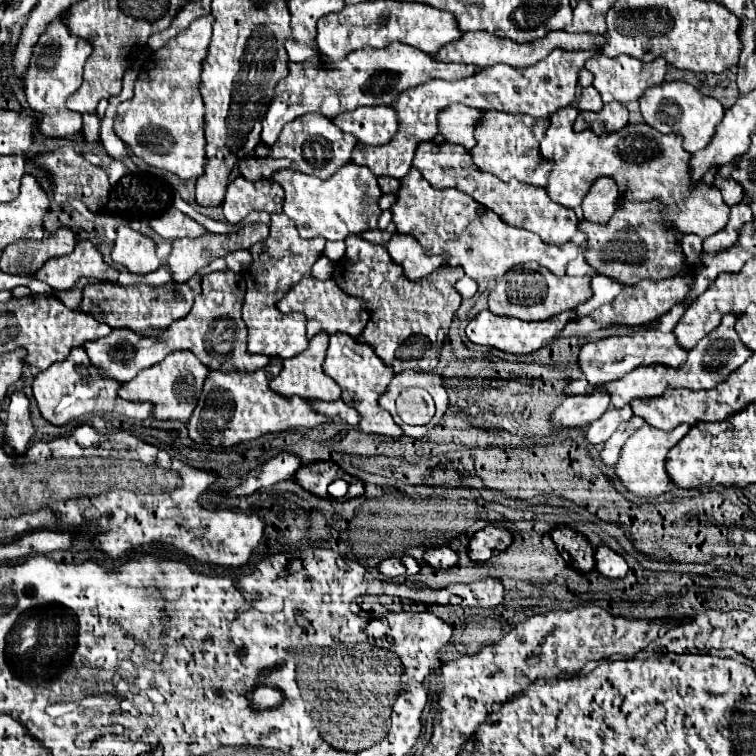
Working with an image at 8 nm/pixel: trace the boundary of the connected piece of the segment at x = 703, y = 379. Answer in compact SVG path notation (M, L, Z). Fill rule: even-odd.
M725 315L721 325L715 331L711 331L707 337L703 337L689 351L687 361L677 369L671 369L671 367L637 367L637 371L631 371L629 375L625 375L621 379L615 379L615 381L609 381L605 385L599 385L599 387L587 385L585 395L591 395L595 389L599 389L603 393L609 393L611 405L615 409L621 409L637 397L661 395L665 389L691 389L691 391L713 389L713 387L719 385L719 381L729 377L737 367L741 367L753 355L747 347L741 347L741 339L737 339L737 333L733 329L735 321L737 319L733 319L733 315Z

